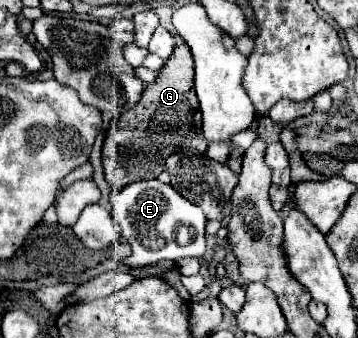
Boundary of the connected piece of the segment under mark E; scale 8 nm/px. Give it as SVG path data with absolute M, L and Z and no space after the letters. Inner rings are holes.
M158 179L136 181L112 193L112 217L122 231L122 237L132 245L128 267L146 267L164 259L180 261L184 257L204 257L206 217L200 207L184 199L172 185ZM184 227L184 243L178 243L178 231Z

